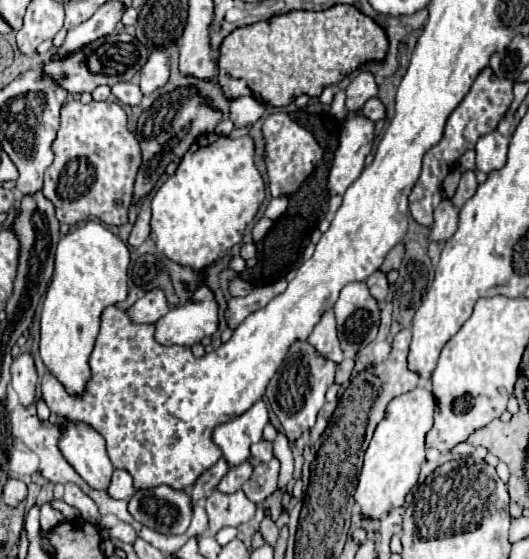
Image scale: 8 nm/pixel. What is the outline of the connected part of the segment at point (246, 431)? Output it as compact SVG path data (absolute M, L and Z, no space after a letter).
M259 400L239 418L213 430L213 442L221 448L229 466L239 466L249 458L249 446L263 438L261 434L267 422L267 406L263 400Z

